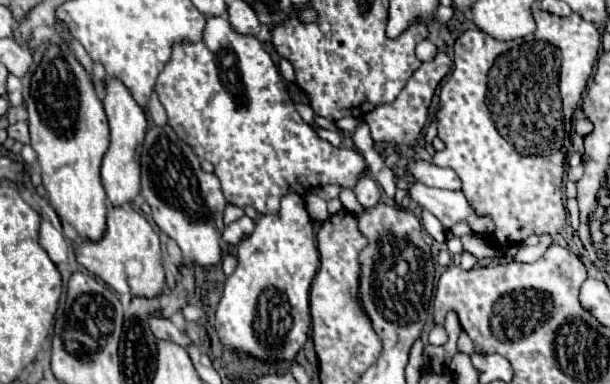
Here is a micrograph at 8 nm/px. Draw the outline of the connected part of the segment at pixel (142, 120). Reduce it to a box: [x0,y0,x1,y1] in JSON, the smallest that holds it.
[101,77,147,205]

